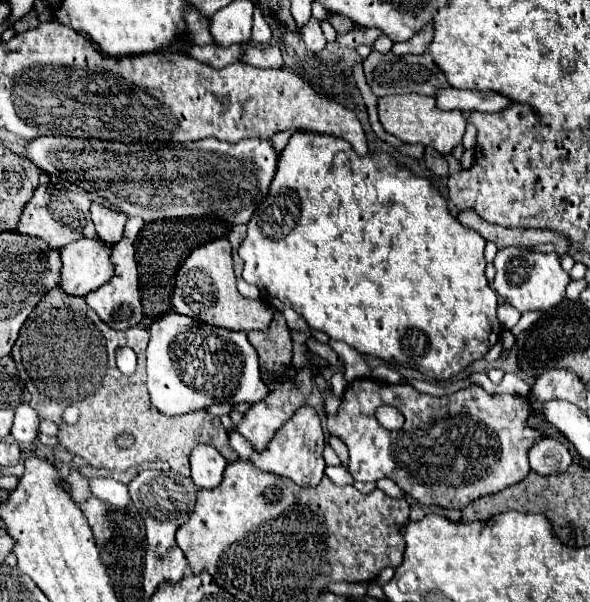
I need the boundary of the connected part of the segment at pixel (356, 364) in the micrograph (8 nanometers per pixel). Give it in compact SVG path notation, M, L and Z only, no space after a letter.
M329 341L329 345L345 361L345 379L349 383L357 377L369 377L371 375L371 369L369 369L363 353L359 353L357 349L349 347L343 341Z

